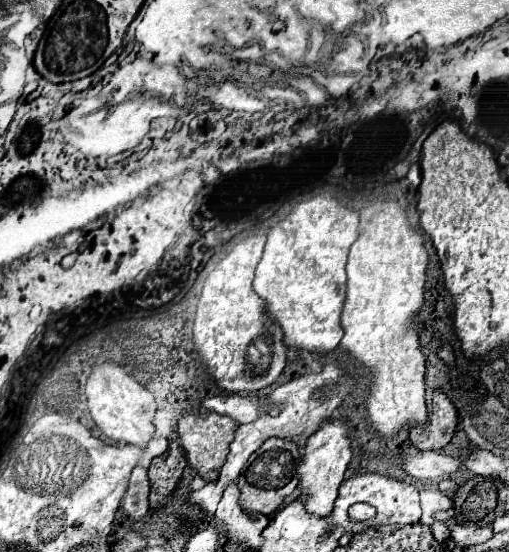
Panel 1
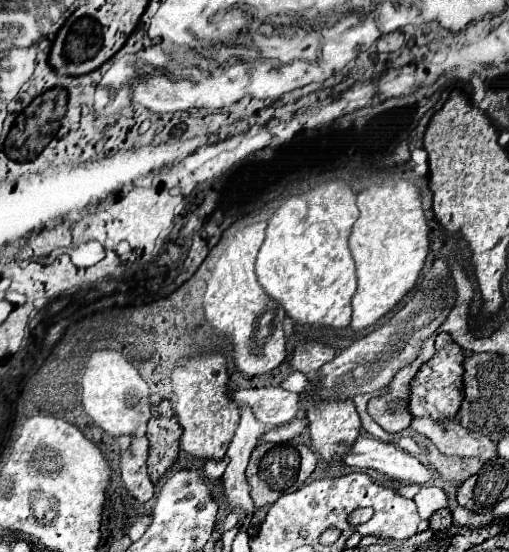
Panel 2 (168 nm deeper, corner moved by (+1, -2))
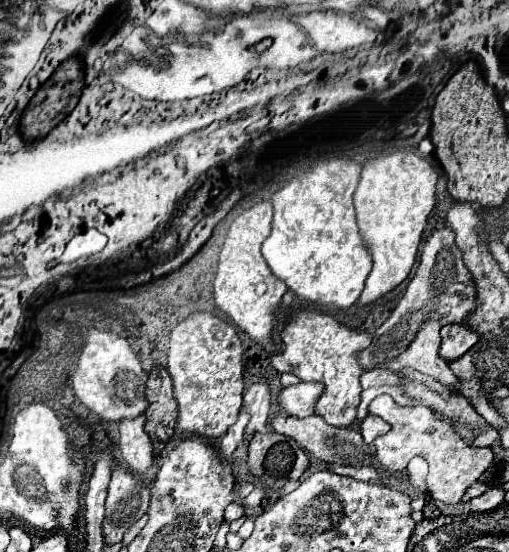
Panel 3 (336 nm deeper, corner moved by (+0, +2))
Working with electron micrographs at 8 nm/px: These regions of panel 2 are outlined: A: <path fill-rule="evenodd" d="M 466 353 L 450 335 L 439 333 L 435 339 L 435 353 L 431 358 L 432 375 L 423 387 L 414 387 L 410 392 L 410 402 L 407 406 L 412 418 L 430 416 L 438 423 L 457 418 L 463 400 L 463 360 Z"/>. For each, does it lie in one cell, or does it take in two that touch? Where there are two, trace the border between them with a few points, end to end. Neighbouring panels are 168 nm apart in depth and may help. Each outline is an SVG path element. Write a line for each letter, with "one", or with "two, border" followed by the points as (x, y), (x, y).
A: one

